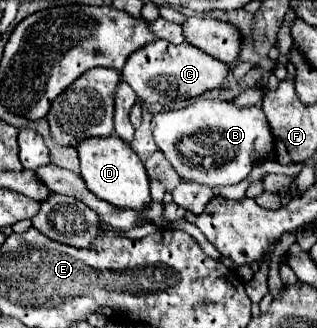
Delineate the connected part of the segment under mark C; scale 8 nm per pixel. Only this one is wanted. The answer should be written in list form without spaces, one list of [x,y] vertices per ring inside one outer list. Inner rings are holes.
[[[150,41],[146,47],[134,51],[134,55],[130,55],[130,59],[126,61],[124,69],[122,69],[122,79],[136,91],[138,99],[144,103],[172,103],[176,99],[184,101],[184,99],[192,99],[202,95],[204,91],[216,89],[222,85],[222,81],[226,79],[230,67],[206,53],[202,53],[200,49],[192,47],[190,43],[180,43],[180,45],[172,45],[166,41]],[[160,77],[168,79],[166,89],[158,89],[160,85]]]

